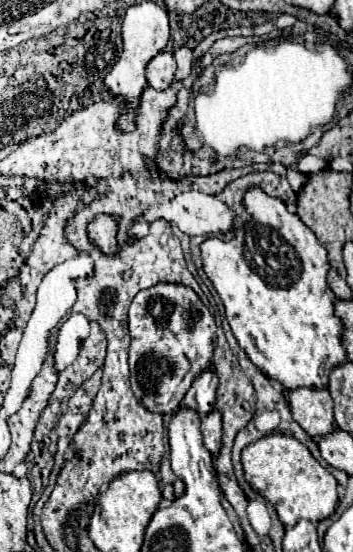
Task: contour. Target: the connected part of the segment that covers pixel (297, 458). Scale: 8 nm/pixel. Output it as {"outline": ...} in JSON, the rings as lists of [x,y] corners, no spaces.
{"outline":[[[281,432],[263,436],[261,440],[243,448],[241,464],[245,470],[245,480],[259,496],[273,504],[279,520],[285,526],[295,526],[301,518],[319,522],[335,512],[337,480],[311,456],[307,446],[293,436]]]}

